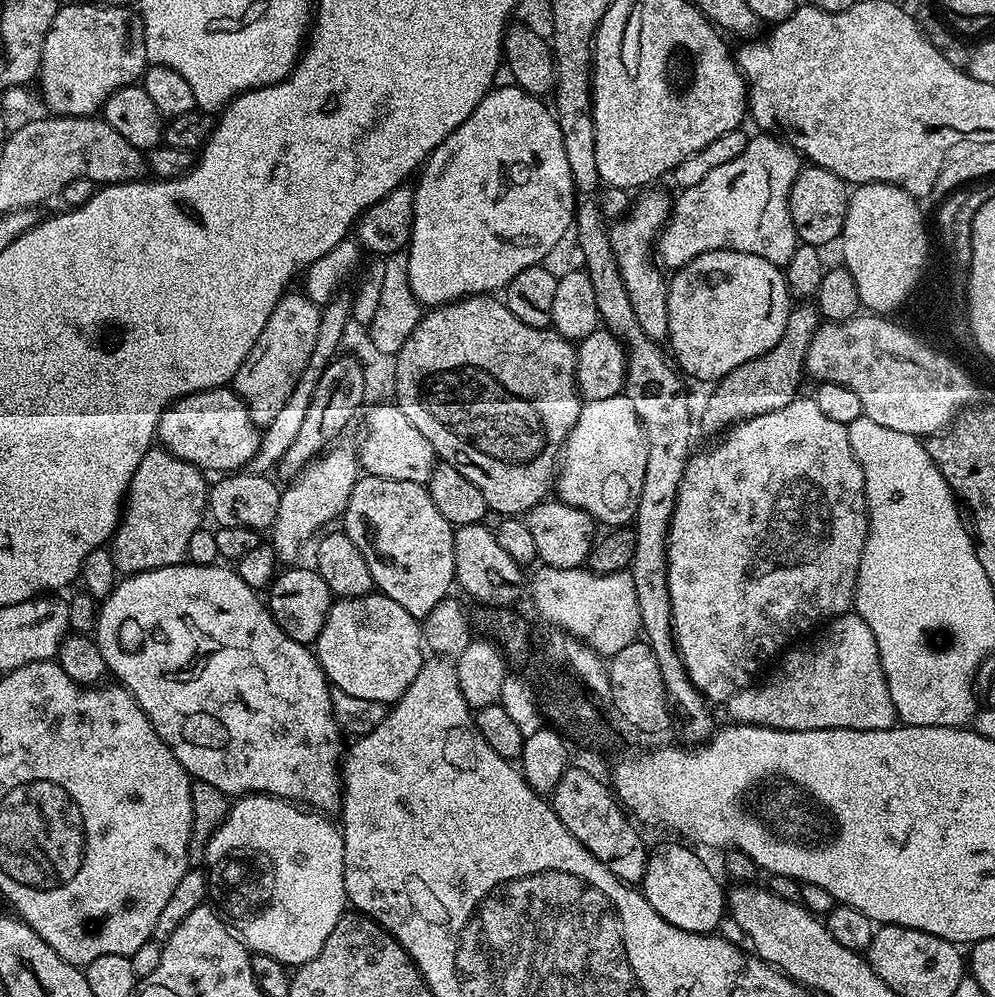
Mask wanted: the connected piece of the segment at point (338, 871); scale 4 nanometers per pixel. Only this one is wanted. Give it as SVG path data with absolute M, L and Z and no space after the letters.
M249 794L241 796L229 807L222 826L210 838L208 849L204 855L206 865L207 891L214 901L215 907L222 913L223 919L234 929L237 936L244 941L246 947L255 954L270 954L270 958L278 958L285 966L299 966L310 962L322 950L326 938L330 938L330 930L338 926L338 918L342 918L348 904L348 895L344 889L344 837L341 829L331 824L327 815L309 810L291 800L281 800L279 796Z

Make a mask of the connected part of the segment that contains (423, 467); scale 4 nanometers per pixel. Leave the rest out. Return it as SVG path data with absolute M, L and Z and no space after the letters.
M395 403L375 404L367 411L364 437L358 443L361 469L369 476L427 485L430 474L438 463L438 457L430 442L426 442L426 437L411 424L410 418L406 418L406 414L402 414Z

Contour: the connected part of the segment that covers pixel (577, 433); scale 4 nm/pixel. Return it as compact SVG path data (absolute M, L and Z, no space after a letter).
M628 396L587 401L568 435L568 461L557 471L555 495L590 513L597 525L631 525L636 518L642 484L646 482L647 449L644 428Z

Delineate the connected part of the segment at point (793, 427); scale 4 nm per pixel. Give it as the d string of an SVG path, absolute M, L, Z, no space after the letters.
M798 398L782 410L741 420L739 424L733 424L727 429L720 438L713 448L708 448L705 452L697 451L689 456L668 531L668 582L673 634L690 682L708 702L727 702L735 692L749 687L761 675L760 667L771 656L779 657L793 643L792 636L800 636L811 628L819 629L853 607L858 566L862 562L864 543L868 537L864 471L862 466L858 466L858 458L854 458L854 450L850 450L848 426L826 418L826 414L818 410L815 399Z

